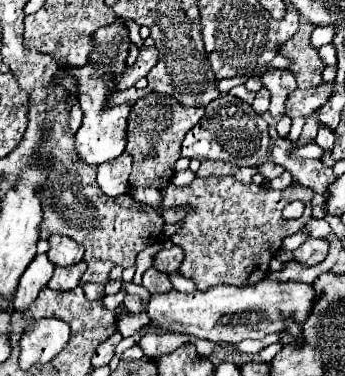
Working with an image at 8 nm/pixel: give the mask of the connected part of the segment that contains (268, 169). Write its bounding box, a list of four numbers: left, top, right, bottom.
[257,163,285,179]

